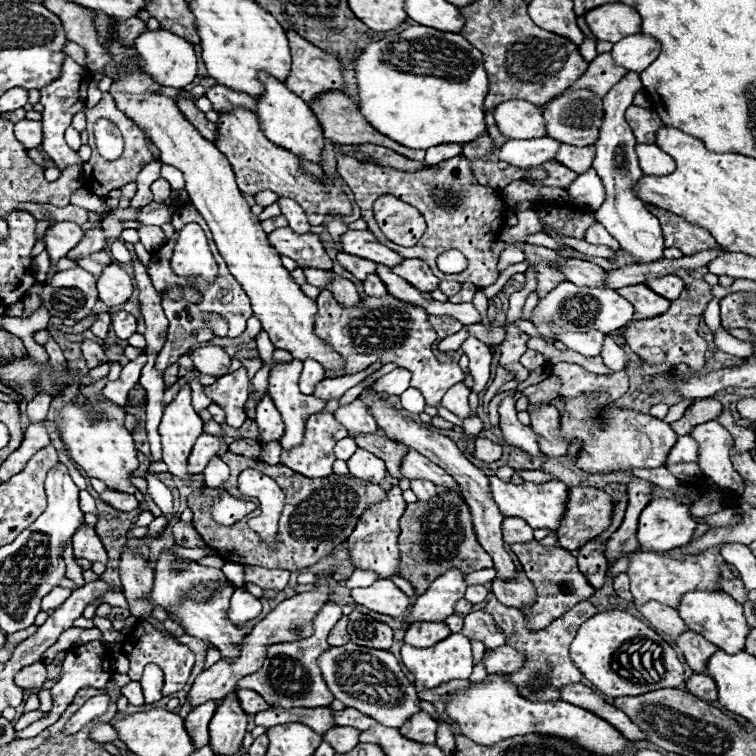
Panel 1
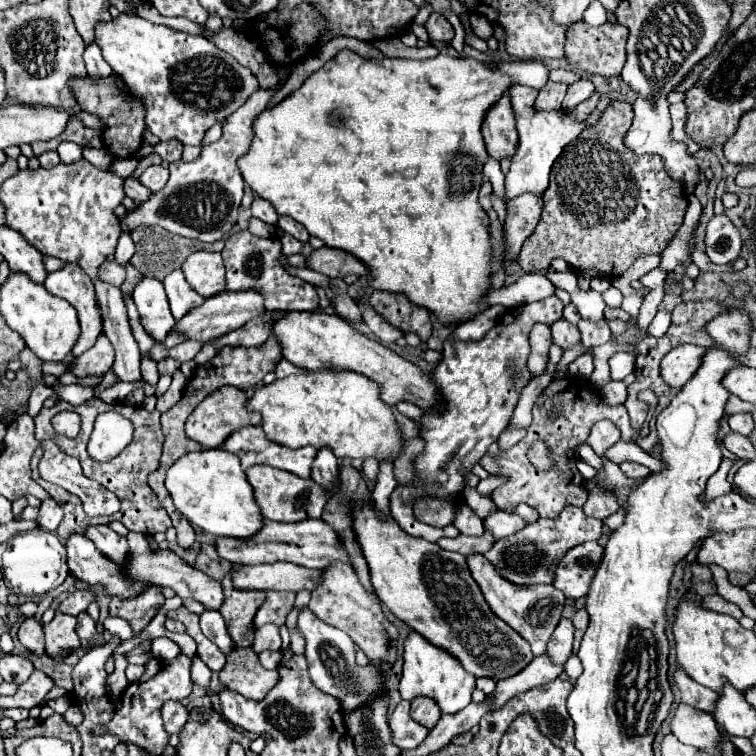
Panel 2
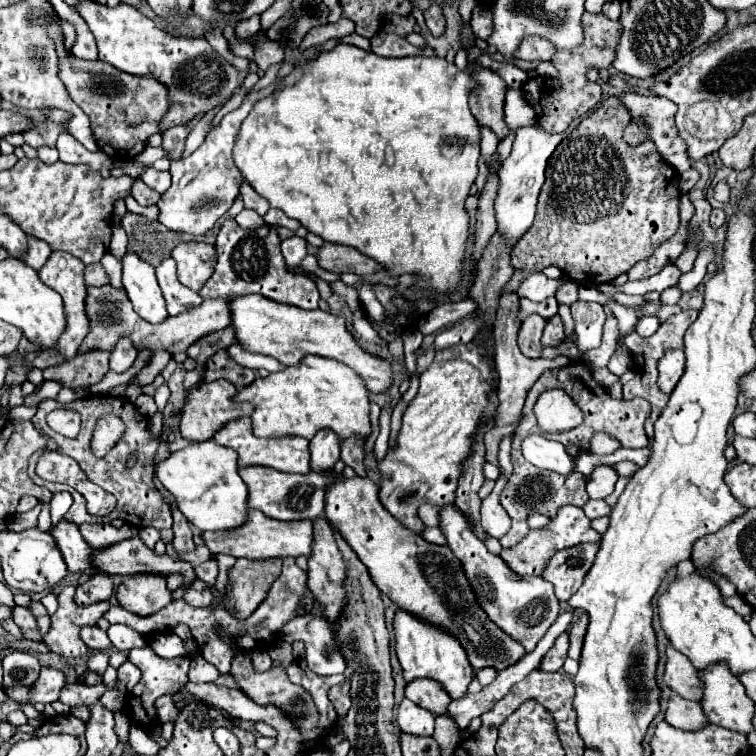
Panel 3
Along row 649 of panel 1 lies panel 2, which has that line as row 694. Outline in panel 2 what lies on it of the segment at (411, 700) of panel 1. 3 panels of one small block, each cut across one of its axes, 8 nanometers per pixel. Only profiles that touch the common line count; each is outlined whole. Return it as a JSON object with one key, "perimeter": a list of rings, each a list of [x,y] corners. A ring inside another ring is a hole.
{"perimeter":[[[310,610],[300,612],[298,616],[298,630],[306,640],[306,660],[308,660],[308,668],[310,668],[310,678],[312,682],[326,694],[338,698],[344,704],[346,712],[356,710],[356,706],[360,706],[362,702],[368,702],[372,692],[378,692],[382,686],[382,680],[378,680],[380,676],[376,676],[378,672],[372,670],[372,664],[366,666],[356,666],[354,654],[356,654],[356,644],[352,642],[352,638],[334,628],[324,624],[322,620],[318,620],[318,616],[314,616]]]}

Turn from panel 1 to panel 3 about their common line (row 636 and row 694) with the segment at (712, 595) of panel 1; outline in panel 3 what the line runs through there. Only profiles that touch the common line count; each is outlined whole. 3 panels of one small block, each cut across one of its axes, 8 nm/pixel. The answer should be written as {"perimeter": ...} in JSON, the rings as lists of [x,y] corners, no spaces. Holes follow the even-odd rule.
{"perimeter":[[[714,664],[714,668],[706,668],[708,672],[698,672],[698,678],[704,682],[704,698],[702,698],[702,708],[708,716],[708,720],[716,726],[750,734],[754,730],[752,718],[754,718],[754,702],[746,696],[742,682],[736,676],[730,676],[730,670],[726,664]]]}

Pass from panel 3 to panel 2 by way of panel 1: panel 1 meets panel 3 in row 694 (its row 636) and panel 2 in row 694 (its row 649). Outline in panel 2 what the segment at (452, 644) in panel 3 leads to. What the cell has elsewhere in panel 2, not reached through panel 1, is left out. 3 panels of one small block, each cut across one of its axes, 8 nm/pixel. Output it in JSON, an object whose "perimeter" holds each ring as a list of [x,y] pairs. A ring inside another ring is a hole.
{"perimeter":[[[410,630],[410,634],[404,640],[404,674],[398,688],[404,700],[412,700],[414,696],[430,696],[438,702],[442,712],[452,714],[470,704],[474,688],[476,676],[470,676],[470,672],[466,672],[462,664],[458,664],[454,656],[450,656],[450,652],[430,644],[422,634]]]}

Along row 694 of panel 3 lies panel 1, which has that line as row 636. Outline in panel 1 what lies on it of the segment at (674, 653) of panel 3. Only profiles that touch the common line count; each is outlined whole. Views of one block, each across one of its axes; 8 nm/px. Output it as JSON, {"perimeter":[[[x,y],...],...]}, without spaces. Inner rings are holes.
{"perimeter":[[[688,630],[684,632],[678,640],[676,640],[678,648],[682,650],[686,664],[694,670],[694,672],[702,672],[706,674],[706,658],[710,658],[714,654],[714,650],[718,650],[712,642],[708,642],[706,638],[702,638],[700,634]]]}

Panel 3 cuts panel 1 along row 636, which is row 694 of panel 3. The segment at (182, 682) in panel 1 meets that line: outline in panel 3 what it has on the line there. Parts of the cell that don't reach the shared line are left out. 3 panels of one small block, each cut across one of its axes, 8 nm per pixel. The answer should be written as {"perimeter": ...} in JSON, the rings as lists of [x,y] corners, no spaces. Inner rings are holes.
{"perimeter":[[[150,646],[144,648],[132,648],[128,654],[128,660],[132,664],[136,664],[142,670],[142,678],[140,682],[134,686],[134,690],[128,692],[126,696],[126,714],[134,720],[136,726],[140,726],[146,732],[154,732],[154,728],[158,726],[158,714],[156,714],[156,706],[154,702],[164,696],[164,694],[176,694],[180,692],[186,682],[188,682],[188,666],[190,666],[190,658],[188,656],[180,656],[174,660],[162,660],[160,656],[154,656],[154,650]]]}

